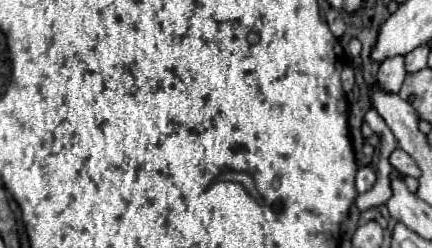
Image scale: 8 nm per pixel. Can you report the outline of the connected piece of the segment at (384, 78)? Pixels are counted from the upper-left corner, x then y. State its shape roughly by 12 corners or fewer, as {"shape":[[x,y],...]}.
{"shape":[[388,57],[380,63],[380,85],[398,93],[406,77],[404,57]]}

